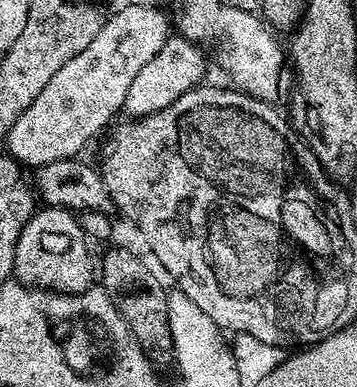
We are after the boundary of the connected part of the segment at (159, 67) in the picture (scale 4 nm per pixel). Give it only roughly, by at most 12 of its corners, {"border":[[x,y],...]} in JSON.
{"border":[[168,38],[127,91],[124,113],[146,118],[204,79],[204,49]]}

